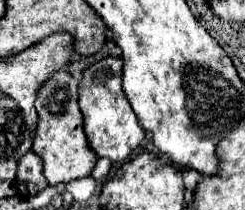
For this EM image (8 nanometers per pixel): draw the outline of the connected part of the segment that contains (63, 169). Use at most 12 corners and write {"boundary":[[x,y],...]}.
{"boundary":[[55,72],[37,92],[33,152],[49,186],[91,176],[77,82]]}

